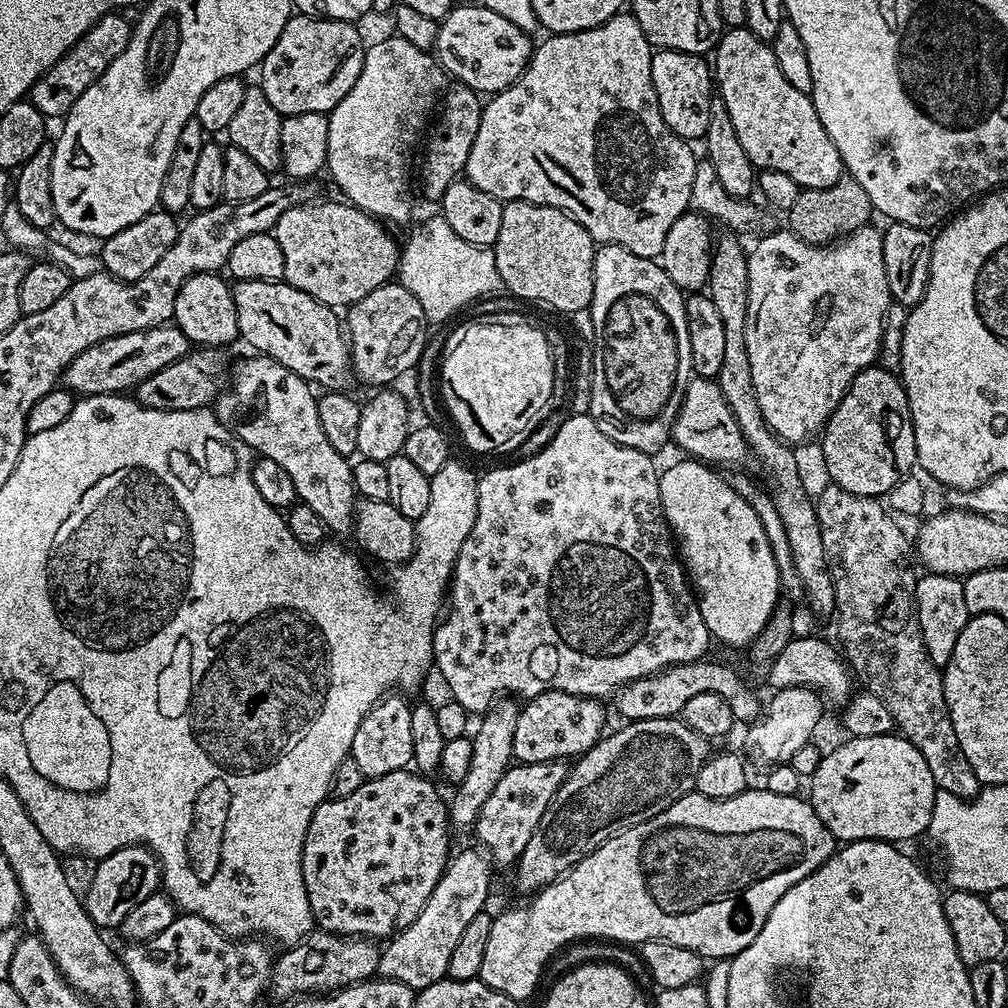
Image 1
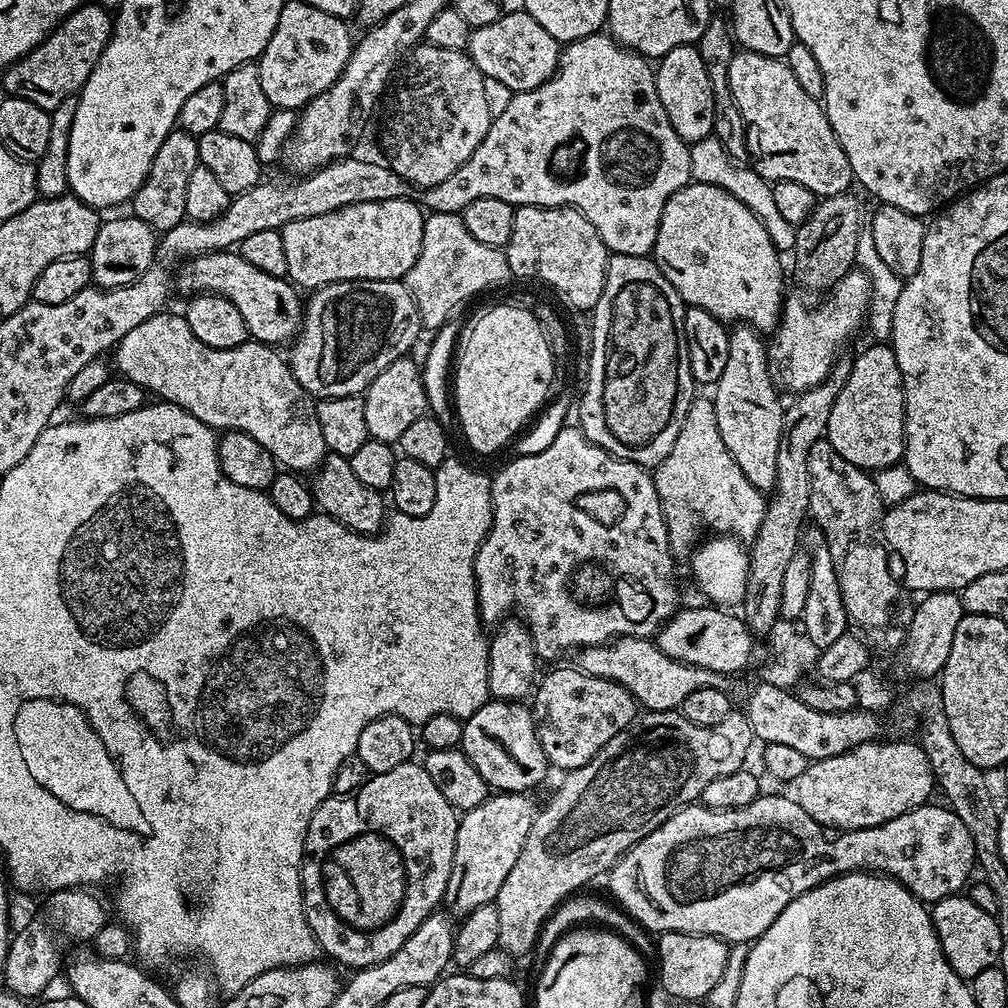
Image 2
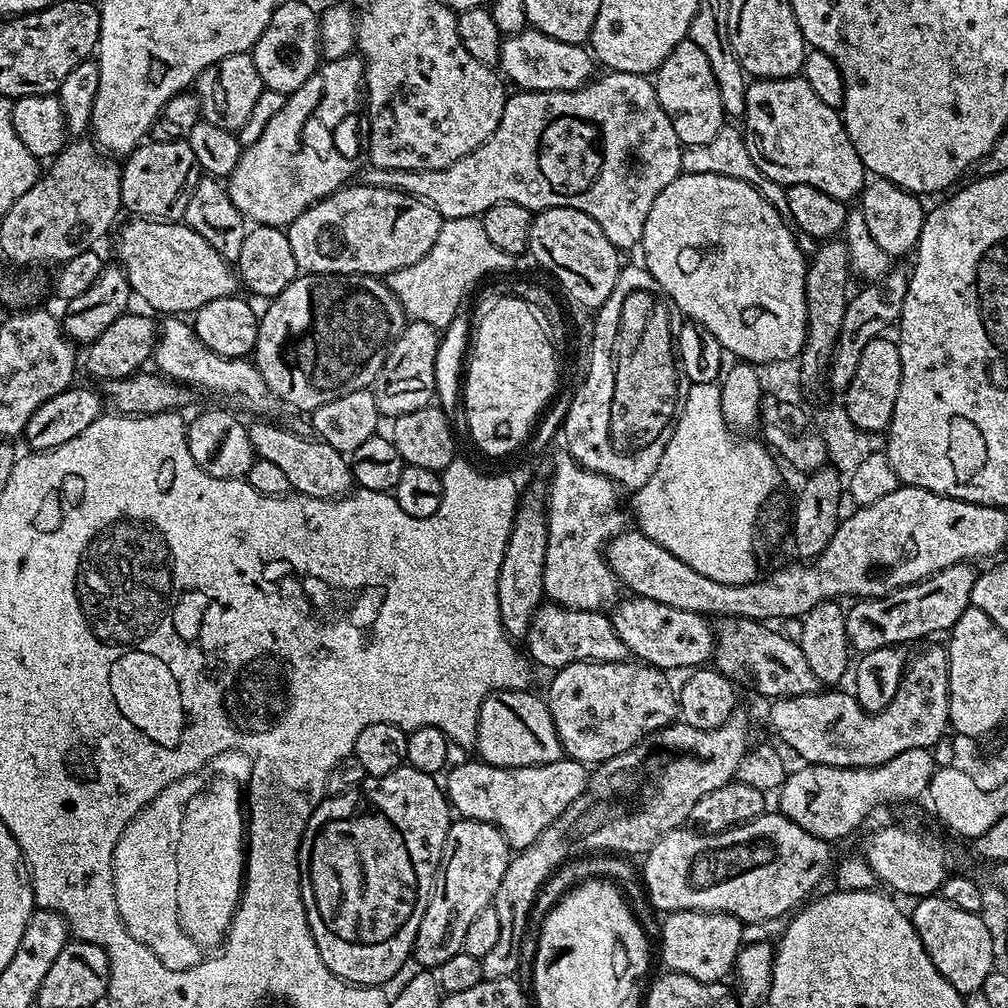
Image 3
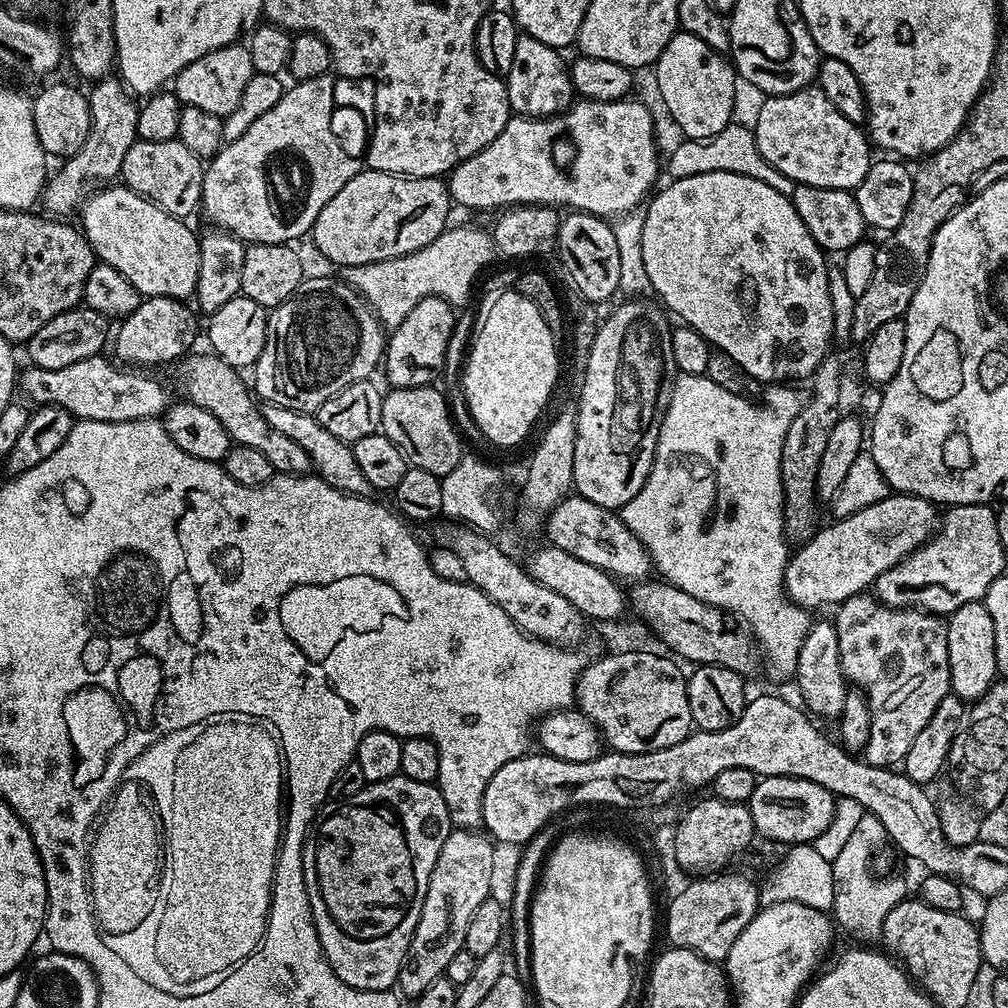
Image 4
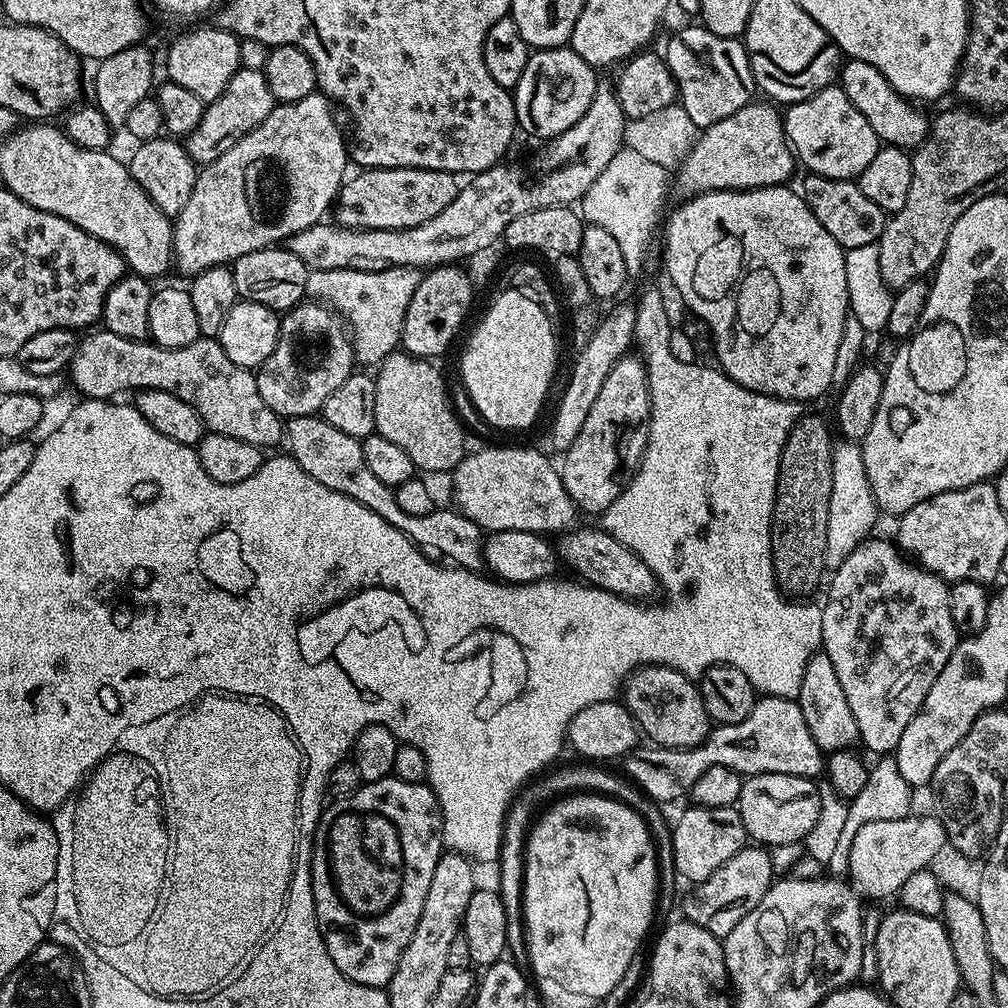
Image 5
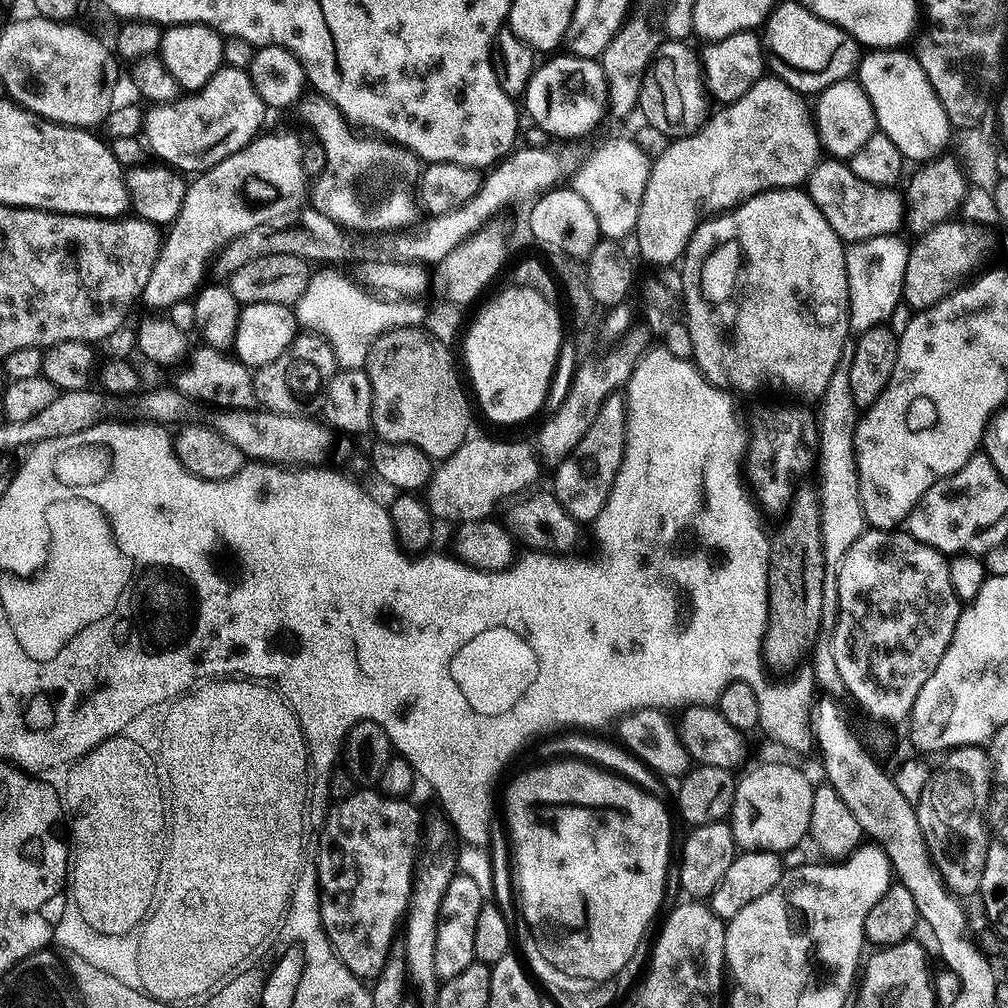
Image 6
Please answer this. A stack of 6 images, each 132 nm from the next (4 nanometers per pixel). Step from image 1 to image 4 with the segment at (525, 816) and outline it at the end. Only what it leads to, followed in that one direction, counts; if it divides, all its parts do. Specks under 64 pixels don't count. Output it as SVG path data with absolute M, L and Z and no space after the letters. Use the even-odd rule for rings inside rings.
M453 830L449 832L446 842L442 842L442 851L438 853L438 862L434 862L434 870L430 874L430 882L426 886L426 898L422 902L422 914L418 918L418 926L412 935L408 947L408 957L400 971L398 992L401 997L415 998L444 975L446 966L450 966L450 958L462 951L466 942L466 930L470 926L470 918L474 910L489 899L492 888L492 847L493 841L487 835L476 830Z

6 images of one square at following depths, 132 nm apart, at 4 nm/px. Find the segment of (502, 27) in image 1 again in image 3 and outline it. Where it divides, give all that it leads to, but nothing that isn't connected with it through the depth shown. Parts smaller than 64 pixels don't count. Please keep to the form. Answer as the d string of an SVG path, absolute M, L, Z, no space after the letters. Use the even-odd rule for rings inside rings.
M531 26L525 27L522 32L505 35L500 42L499 71L509 81L512 79L517 84L517 89L525 92L573 92L575 88L583 88L593 79L592 64L594 65L593 53L584 44L558 42Z

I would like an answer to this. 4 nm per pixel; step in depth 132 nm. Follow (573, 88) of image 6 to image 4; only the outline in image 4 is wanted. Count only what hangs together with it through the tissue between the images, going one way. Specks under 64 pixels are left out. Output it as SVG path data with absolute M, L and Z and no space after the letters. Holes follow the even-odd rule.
M521 35L518 38L518 46L514 46L513 73L525 72L528 76L540 76L540 80L516 80L507 81L508 107L518 116L555 116L557 112L563 112L574 100L574 89L570 75L569 65L557 49L538 42L533 36Z

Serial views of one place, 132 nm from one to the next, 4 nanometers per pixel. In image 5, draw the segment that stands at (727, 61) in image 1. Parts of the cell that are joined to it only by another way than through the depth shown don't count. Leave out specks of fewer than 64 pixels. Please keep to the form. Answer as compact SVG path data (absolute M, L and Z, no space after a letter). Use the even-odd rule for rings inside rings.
M839 86L823 88L802 102L787 105L782 119L793 156L803 167L805 164L813 176L856 180L882 147L878 134L874 134L874 126L862 118L854 102L846 98L844 89Z

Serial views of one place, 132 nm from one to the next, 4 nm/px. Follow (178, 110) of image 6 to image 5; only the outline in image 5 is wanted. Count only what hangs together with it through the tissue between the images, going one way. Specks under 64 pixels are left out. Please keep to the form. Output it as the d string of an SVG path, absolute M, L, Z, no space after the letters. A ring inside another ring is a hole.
M241 68L234 74L234 78L230 78L222 95L205 107L202 122L198 122L198 126L194 126L194 130L186 137L189 158L197 166L213 164L222 158L222 154L226 154L226 150L230 150L230 146L257 128L272 113L273 107L274 101L264 73Z

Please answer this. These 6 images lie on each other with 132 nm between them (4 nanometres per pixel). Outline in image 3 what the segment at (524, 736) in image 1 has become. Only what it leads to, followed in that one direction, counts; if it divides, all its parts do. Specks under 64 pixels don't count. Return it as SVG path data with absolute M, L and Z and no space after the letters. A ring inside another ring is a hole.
M631 659L618 662L587 660L555 669L553 676L556 677L548 684L546 703L554 718L560 745L564 747L565 757L583 764L604 764L654 734L654 730L662 730L677 719L678 696L674 691L674 684L672 688L671 682L668 681L669 673L663 668L653 668L651 664L633 662Z

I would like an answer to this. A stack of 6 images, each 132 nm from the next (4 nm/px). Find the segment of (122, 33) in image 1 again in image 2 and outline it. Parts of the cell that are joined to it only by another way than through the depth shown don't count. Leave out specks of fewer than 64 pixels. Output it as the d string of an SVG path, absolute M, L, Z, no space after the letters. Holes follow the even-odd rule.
M90 2L86 6L74 10L37 48L30 50L30 54L26 54L21 60L8 65L8 69L2 73L5 93L8 96L22 98L26 102L34 102L34 106L45 108L50 113L58 106L62 106L62 102L73 99L90 78L102 50L106 50L108 41L112 39L113 19L113 13L106 11L99 2Z

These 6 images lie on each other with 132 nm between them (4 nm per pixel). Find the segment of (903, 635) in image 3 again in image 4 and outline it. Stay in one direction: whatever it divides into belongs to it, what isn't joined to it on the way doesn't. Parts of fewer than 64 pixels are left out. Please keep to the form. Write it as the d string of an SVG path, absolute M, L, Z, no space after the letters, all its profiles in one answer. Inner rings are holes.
M953 504L943 513L938 527L916 551L912 552L898 566L886 570L876 579L874 595L881 604L889 608L919 608L921 612L930 612L941 618L947 617L958 606L975 600L983 601L986 590L994 578L1005 575L1004 556L1006 550L998 538L996 513L986 504Z

